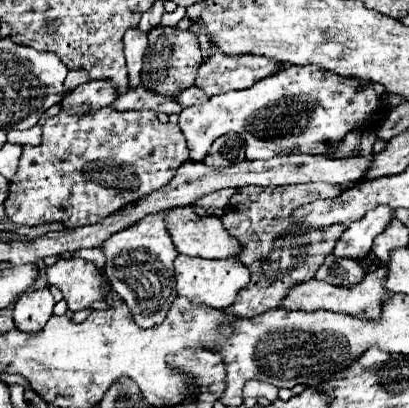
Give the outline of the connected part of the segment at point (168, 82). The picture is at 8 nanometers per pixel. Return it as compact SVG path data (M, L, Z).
M157 27L149 31L149 47L143 57L141 69L141 85L149 87L151 91L163 95L177 95L181 89L191 87L197 75L197 67L201 65L201 49L197 41L197 33L193 29L179 29L179 27Z

